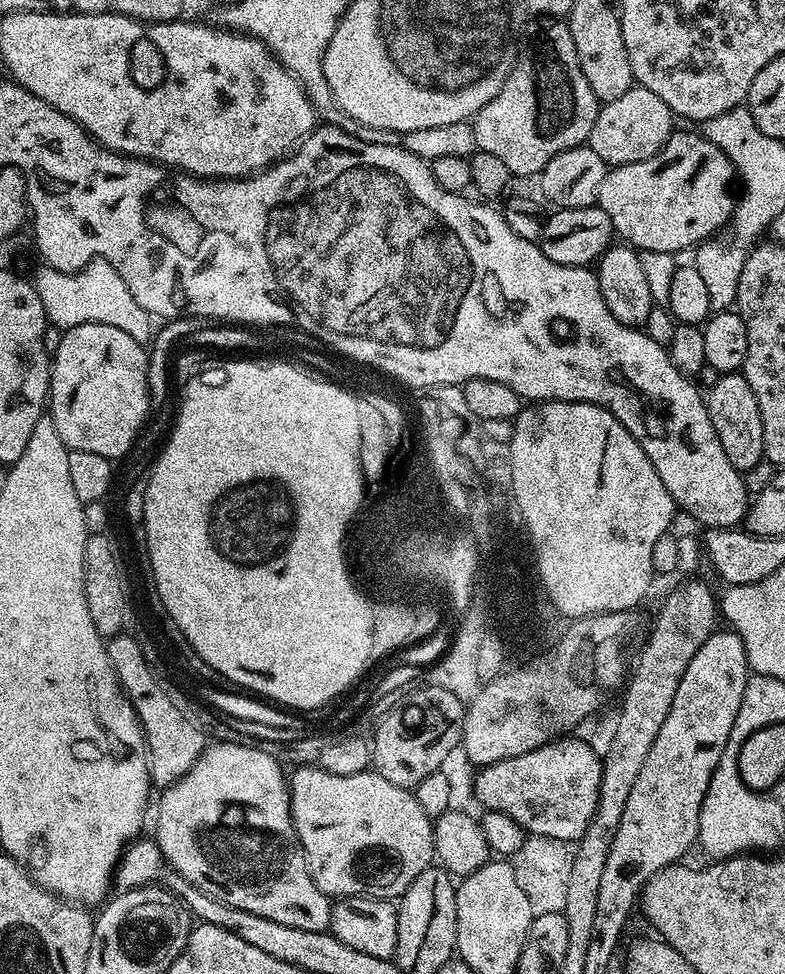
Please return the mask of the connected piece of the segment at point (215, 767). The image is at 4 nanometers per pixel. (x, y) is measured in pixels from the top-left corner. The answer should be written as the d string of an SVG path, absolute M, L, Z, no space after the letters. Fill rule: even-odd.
M217 742L218 744L209 743L205 747L203 754L198 758L198 762L194 762L194 766L190 769L183 778L179 780L177 784L171 784L169 788L163 789L162 795L164 797L160 800L160 809L156 812L156 833L154 833L154 839L158 847L162 850L165 861L170 865L171 871L177 872L182 878L189 880L194 886L198 886L198 890L202 890L207 894L207 896L213 896L216 900L222 901L224 904L229 904L234 906L238 910L246 910L250 914L262 914L262 918L274 918L274 922L282 922L282 926L298 926L298 930L318 930L319 932L325 931L332 923L332 904L330 903L330 897L327 896L322 890L318 890L318 886L314 882L314 878L310 874L308 869L308 863L304 857L304 847L300 845L300 839L296 833L296 827L292 821L292 798L290 795L290 784L286 779L286 772L284 776L284 768L282 764L276 760L274 757L271 757L270 754L263 751L260 746L250 746L242 745L237 743L225 743Z

